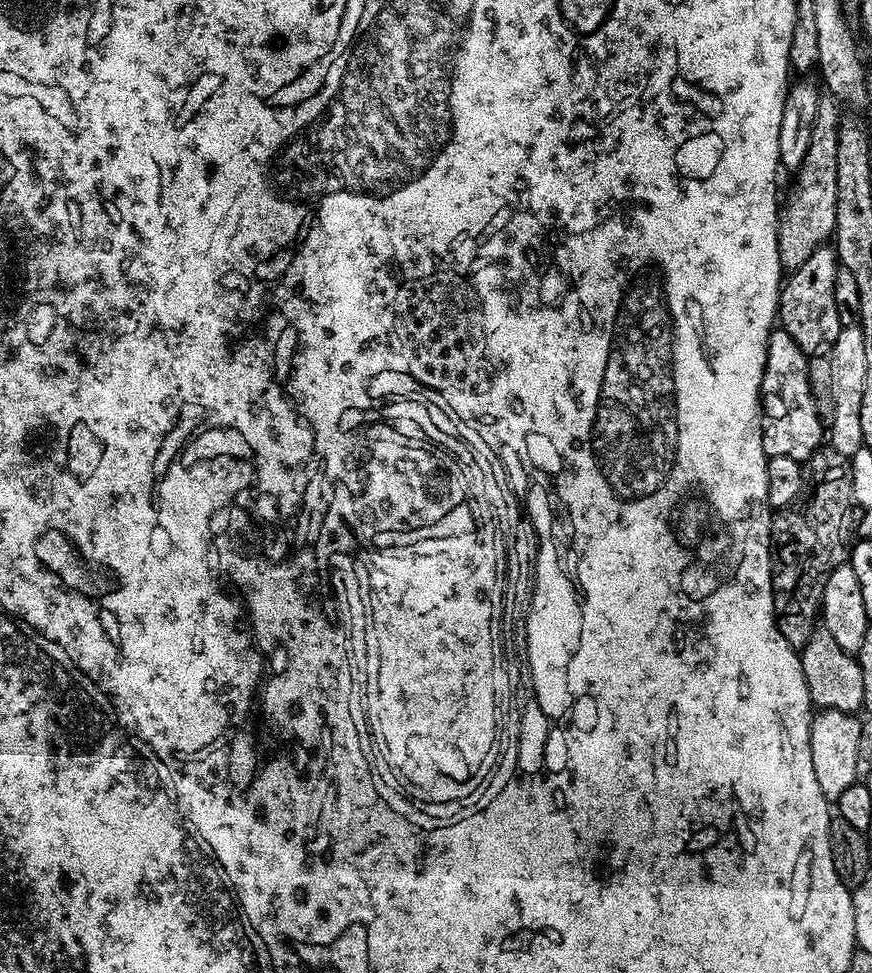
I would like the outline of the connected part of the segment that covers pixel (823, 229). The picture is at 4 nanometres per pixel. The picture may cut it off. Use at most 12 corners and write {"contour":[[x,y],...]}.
{"contour":[[835,96],[820,97],[796,193],[780,214],[785,269],[829,243],[838,214]]}

